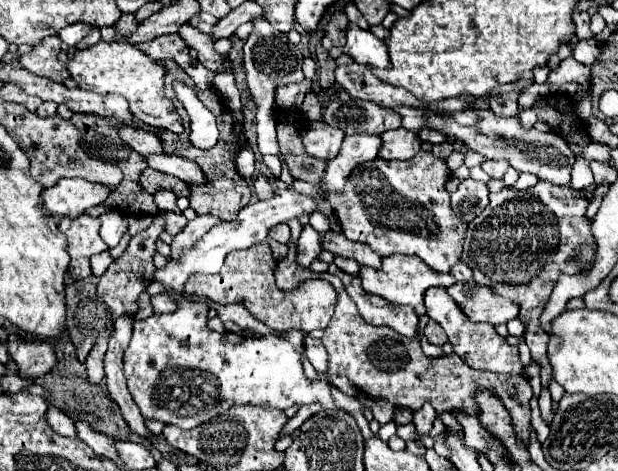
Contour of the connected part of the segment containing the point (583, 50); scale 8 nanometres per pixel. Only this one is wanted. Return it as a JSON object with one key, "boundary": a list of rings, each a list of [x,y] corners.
{"boundary":[[[583,39],[583,41],[577,41],[575,49],[573,49],[573,57],[583,63],[583,65],[593,65],[593,61],[597,59],[599,55],[599,43],[595,39]]]}

